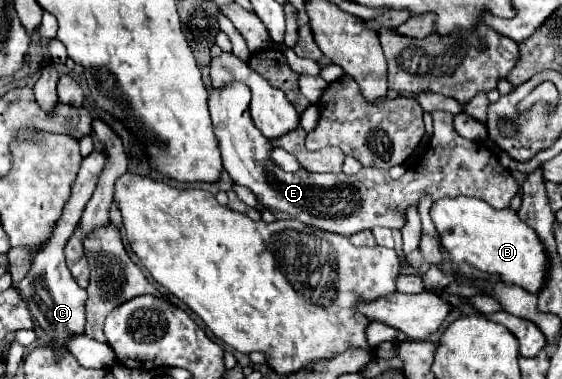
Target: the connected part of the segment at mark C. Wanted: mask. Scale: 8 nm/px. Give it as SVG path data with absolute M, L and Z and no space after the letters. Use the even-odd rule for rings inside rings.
M93 150L89 156L83 158L79 176L75 180L75 188L71 192L71 200L67 202L67 208L63 208L62 215L57 222L57 226L53 231L49 240L49 246L39 252L39 256L35 256L31 270L25 278L25 286L33 286L35 294L21 294L23 300L27 302L27 308L31 312L31 316L37 320L37 324L49 334L51 344L55 346L63 346L65 338L71 334L81 334L83 326L85 326L85 300L87 300L87 290L83 290L75 278L71 276L67 264L65 264L64 247L71 236L71 232L75 230L75 224L79 222L79 216L87 204L87 200L91 198L91 194L95 192L99 174L103 172L107 164L107 152L105 150Z

